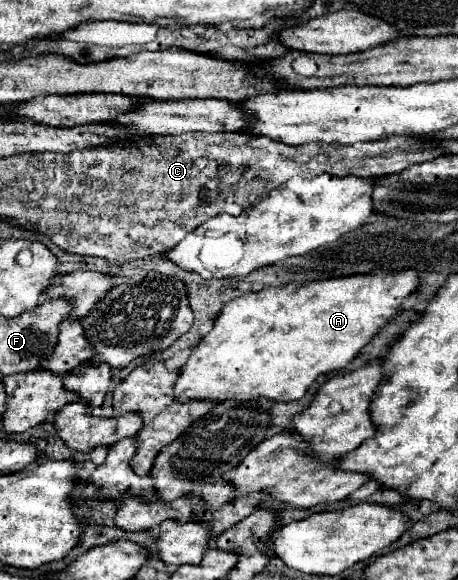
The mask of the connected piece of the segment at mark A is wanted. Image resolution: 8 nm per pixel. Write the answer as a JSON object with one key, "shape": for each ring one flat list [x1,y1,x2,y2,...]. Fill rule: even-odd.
{"shape":[[404,270,392,274,368,274,316,280,306,284,288,284,280,288,266,288,244,294,228,304,214,320,214,328,192,350,188,362,180,370,174,384,172,398,178,402,210,400,248,402,256,398,270,398,274,402,300,400,308,386,320,376,342,370,372,336,400,312,400,304,418,286,418,272]]}

